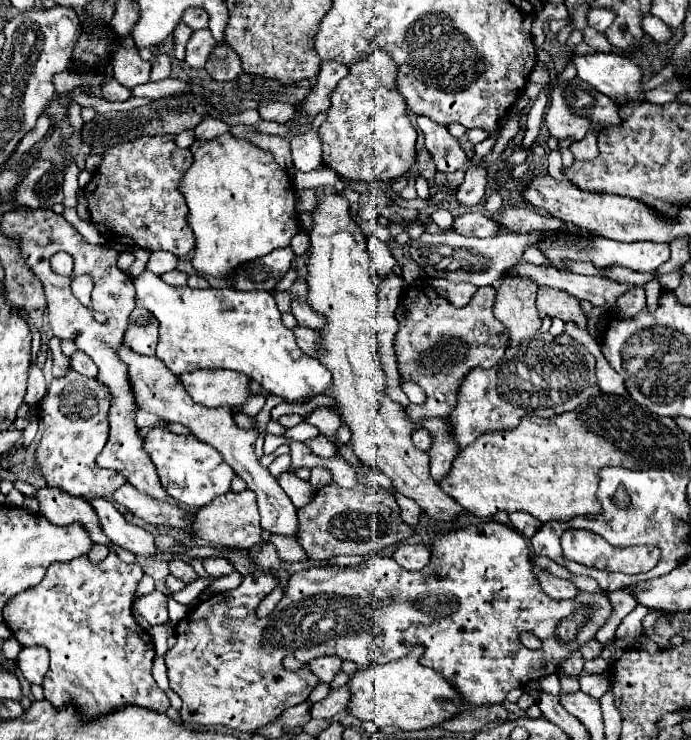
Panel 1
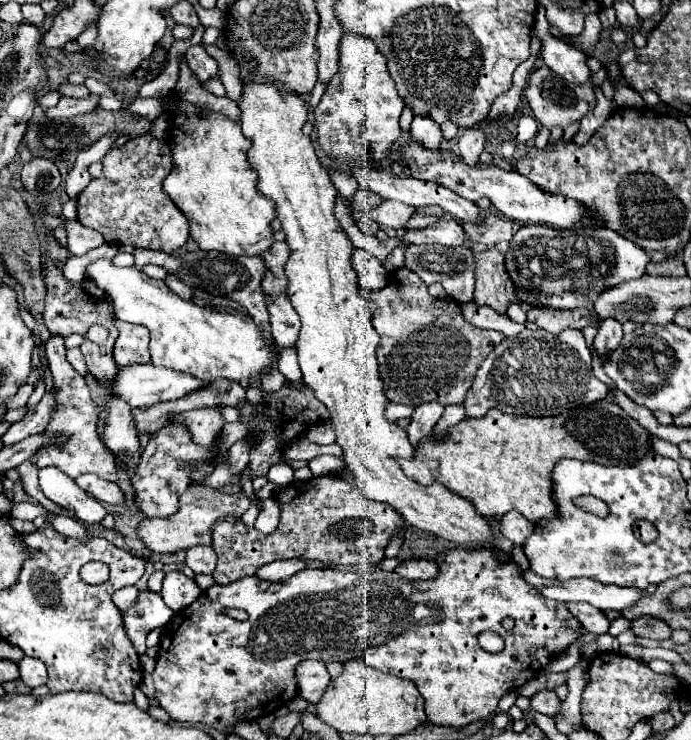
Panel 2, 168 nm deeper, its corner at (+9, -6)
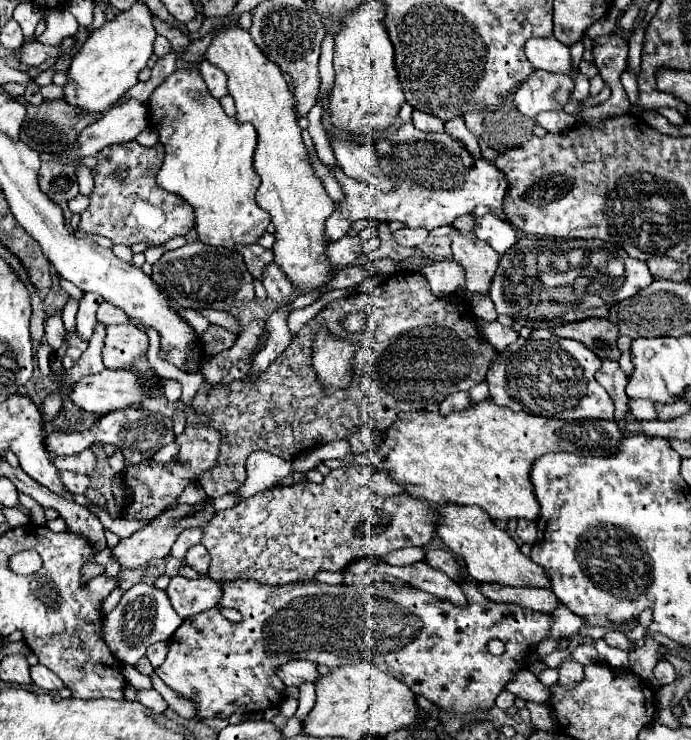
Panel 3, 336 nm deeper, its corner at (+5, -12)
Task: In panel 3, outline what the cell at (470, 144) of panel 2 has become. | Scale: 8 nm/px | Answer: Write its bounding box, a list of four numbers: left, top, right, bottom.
[463,108,483,136]

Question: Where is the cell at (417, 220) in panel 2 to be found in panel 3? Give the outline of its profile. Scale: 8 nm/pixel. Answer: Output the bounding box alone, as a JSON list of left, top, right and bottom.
[325,122,509,242]

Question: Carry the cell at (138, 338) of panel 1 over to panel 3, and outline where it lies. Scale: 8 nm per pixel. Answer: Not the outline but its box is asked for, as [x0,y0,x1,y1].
[103,324,149,368]

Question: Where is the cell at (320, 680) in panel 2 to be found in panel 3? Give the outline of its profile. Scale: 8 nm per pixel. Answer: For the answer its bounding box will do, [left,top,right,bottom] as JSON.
[275,660,319,686]

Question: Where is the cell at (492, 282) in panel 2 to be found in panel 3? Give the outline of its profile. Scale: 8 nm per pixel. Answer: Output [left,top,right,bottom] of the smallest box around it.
[449,230,497,294]

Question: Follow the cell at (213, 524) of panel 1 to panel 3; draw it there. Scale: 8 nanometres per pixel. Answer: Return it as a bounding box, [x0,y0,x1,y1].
[111,500,215,570]

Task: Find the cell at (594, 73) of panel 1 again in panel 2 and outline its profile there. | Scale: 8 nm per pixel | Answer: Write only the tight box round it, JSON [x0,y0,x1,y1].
[537,10,591,84]

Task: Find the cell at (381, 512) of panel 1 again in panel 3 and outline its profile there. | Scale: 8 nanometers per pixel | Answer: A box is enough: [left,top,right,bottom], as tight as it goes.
[205,466,437,586]

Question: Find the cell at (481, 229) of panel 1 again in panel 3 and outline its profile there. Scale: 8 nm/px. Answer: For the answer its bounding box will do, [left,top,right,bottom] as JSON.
[393,228,425,248]

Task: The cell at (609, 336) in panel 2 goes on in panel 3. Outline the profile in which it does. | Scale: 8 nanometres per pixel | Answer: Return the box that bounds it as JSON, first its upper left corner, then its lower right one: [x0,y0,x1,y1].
[595,360,629,422]

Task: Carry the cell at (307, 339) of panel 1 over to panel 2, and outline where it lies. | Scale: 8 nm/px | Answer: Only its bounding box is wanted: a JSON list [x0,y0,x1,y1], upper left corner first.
[267,294,301,348]

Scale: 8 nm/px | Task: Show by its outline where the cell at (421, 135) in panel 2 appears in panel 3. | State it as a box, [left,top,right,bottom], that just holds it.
[413,108,445,132]

